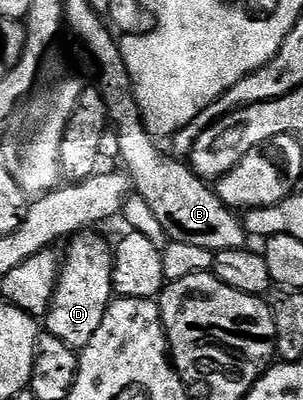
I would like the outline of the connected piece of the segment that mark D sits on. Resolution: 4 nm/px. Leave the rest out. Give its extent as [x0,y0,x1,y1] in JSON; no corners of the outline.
[45,230,113,350]

